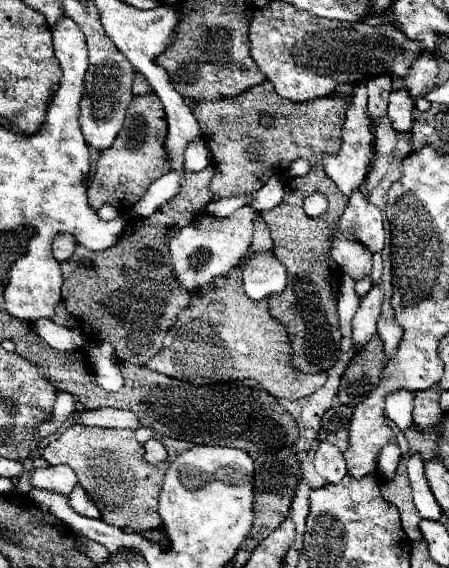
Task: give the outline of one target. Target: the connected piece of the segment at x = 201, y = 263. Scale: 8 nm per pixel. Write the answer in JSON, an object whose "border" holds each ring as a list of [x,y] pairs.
{"border":[[[245,205],[237,209],[231,217],[217,219],[217,217],[197,217],[187,227],[179,231],[169,241],[169,253],[173,257],[173,269],[177,279],[189,289],[195,291],[211,279],[219,275],[227,275],[231,269],[239,267],[241,261],[249,255],[251,239],[253,239],[253,219],[259,215],[257,209]]]}

